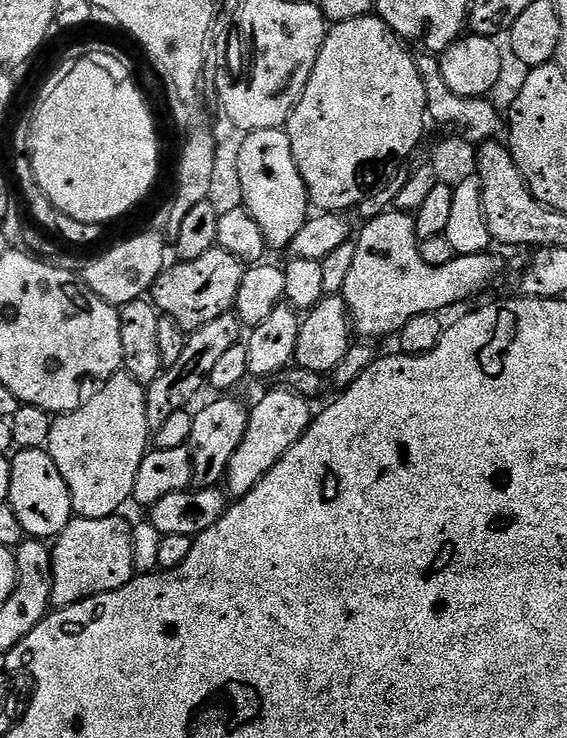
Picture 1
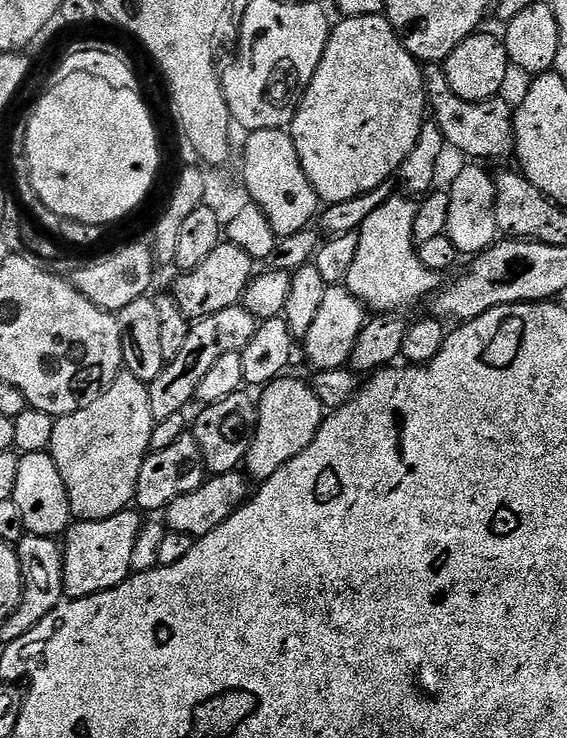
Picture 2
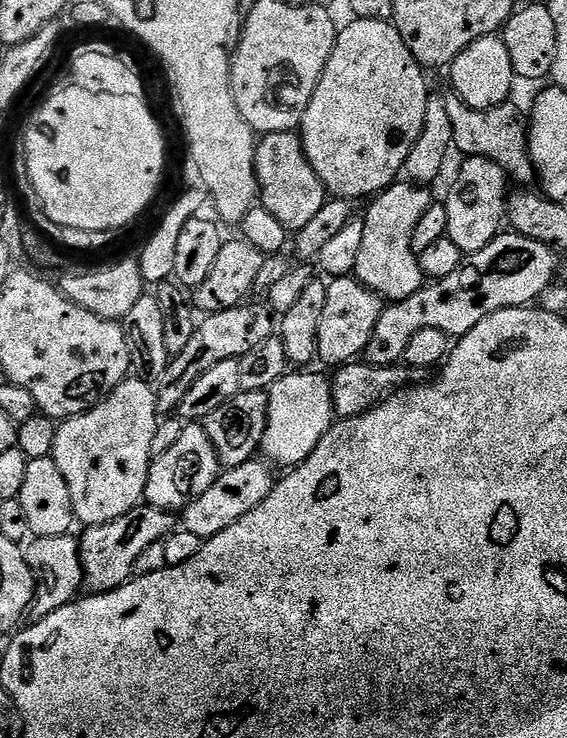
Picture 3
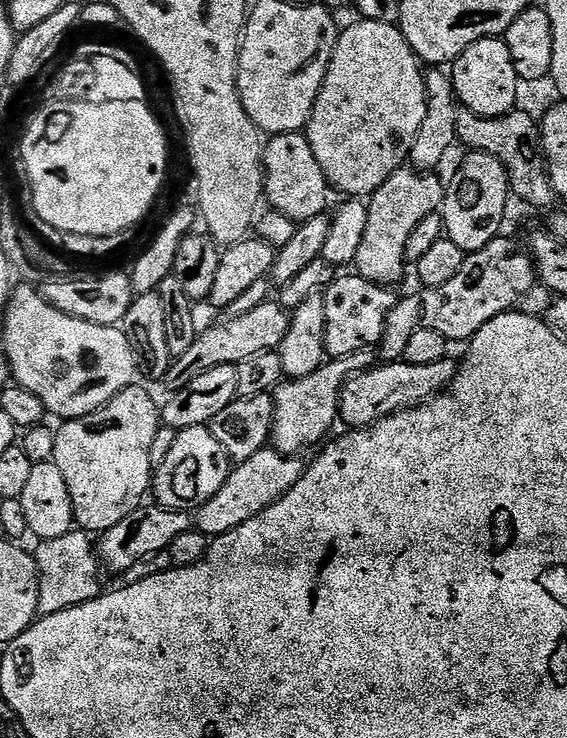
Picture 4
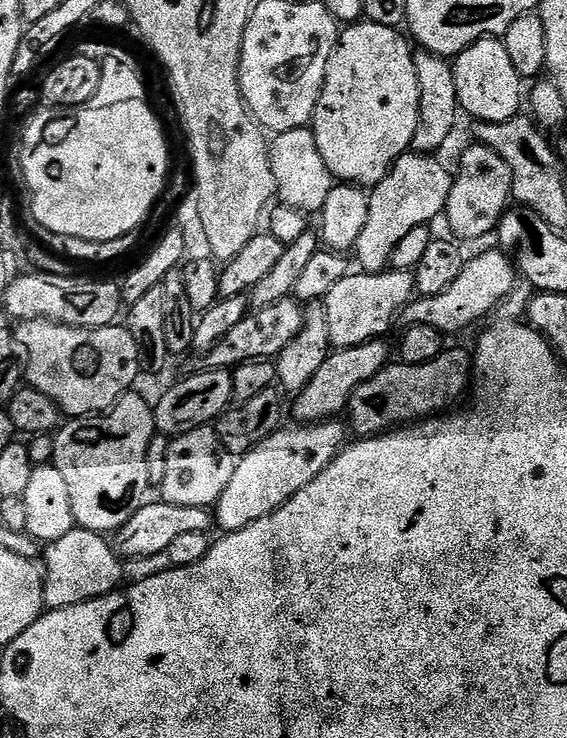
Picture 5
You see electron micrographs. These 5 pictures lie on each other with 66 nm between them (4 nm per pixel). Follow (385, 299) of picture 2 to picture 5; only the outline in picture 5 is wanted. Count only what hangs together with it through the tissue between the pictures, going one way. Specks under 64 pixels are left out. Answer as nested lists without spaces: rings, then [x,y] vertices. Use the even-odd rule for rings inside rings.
[[[409,150],[398,158],[386,178],[382,178],[382,182],[371,189],[368,197],[370,214],[354,249],[354,257],[356,256],[363,271],[385,271],[392,263],[392,255],[398,242],[402,242],[402,238],[406,238],[410,230],[425,227],[432,222],[428,220],[447,209],[454,176],[436,159],[435,155]]]

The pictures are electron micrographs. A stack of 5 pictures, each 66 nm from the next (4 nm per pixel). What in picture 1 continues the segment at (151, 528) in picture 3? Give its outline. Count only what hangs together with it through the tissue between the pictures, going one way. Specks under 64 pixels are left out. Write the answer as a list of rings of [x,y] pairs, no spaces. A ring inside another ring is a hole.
[[[123,515],[107,516],[101,520],[73,518],[55,537],[51,545],[52,554],[52,598],[57,609],[69,608],[87,596],[97,596],[103,592],[113,592],[134,579],[134,546],[132,545],[133,525],[123,520]]]

